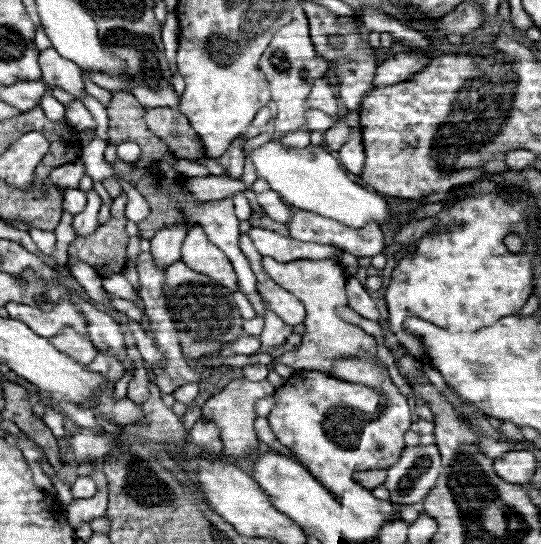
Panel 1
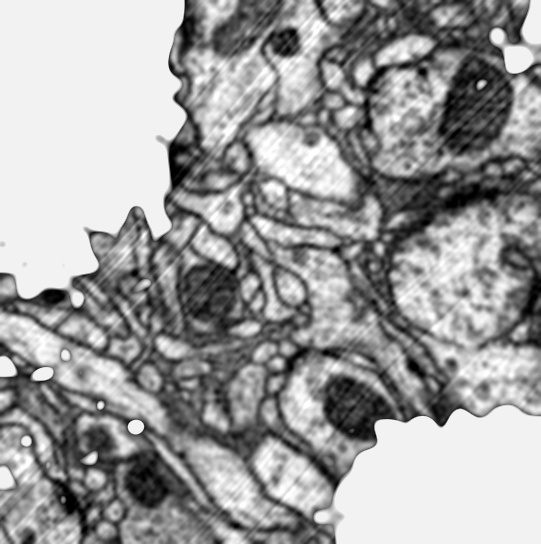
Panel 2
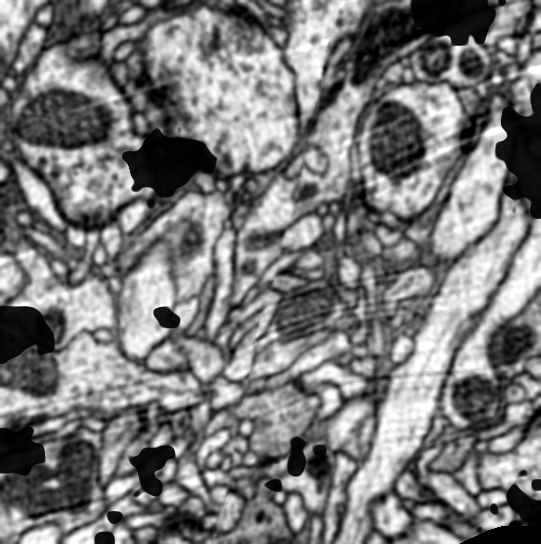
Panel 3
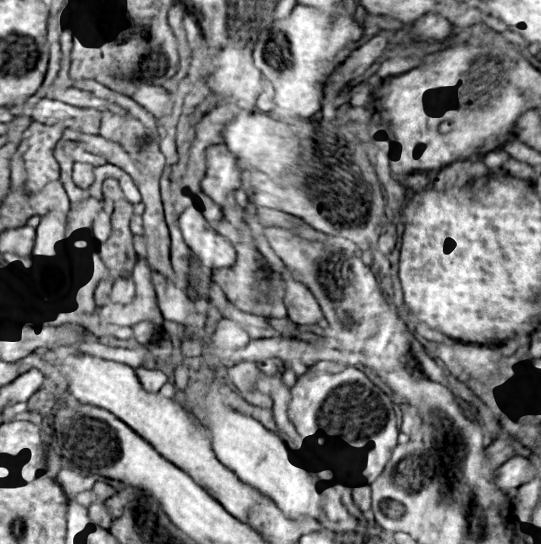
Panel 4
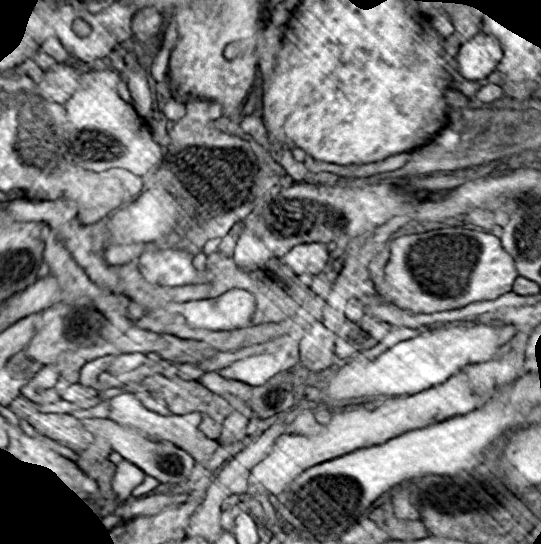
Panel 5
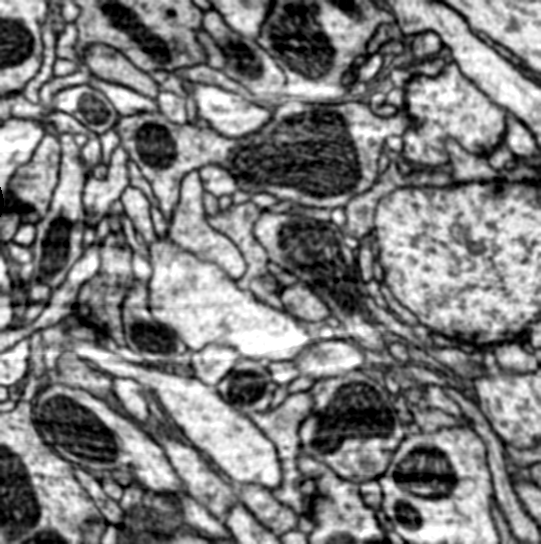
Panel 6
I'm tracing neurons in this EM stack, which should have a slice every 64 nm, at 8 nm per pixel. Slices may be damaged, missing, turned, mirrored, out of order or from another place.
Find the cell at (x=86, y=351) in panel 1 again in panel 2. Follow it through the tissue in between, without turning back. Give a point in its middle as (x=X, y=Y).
(x=79, y=326)

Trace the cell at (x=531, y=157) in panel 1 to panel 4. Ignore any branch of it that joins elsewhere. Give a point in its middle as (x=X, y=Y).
(x=495, y=160)

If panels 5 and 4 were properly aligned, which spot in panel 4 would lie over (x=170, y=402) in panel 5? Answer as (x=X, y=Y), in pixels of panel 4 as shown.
(x=108, y=243)

